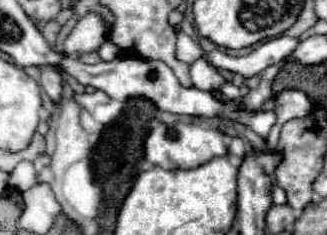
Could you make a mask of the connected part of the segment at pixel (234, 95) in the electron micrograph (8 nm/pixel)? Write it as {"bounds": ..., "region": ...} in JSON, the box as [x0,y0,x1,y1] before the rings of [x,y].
{"bounds":[191,59,241,101],"region":[[[197,59],[193,65],[191,65],[191,81],[193,81],[193,87],[197,89],[203,89],[203,91],[219,91],[225,99],[235,99],[239,101],[241,99],[241,93],[239,93],[239,87],[233,85],[231,81],[227,81],[207,59]]]}

